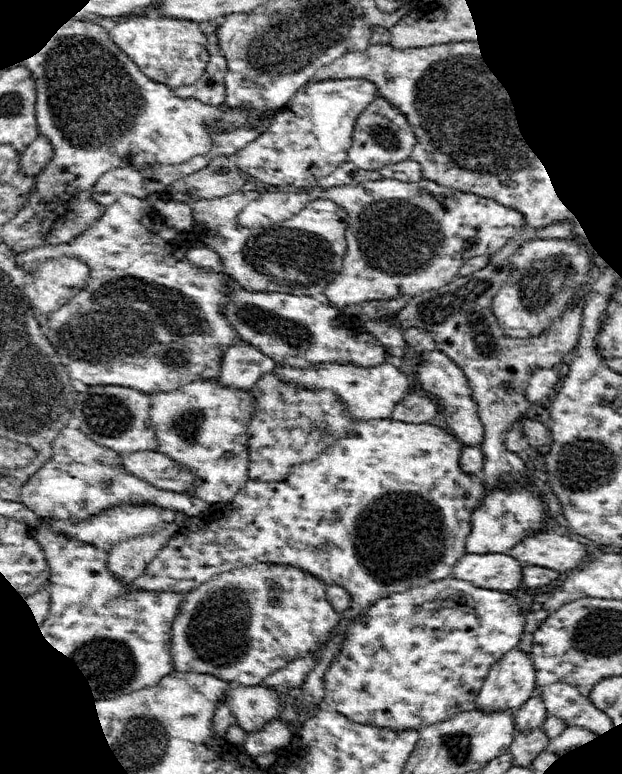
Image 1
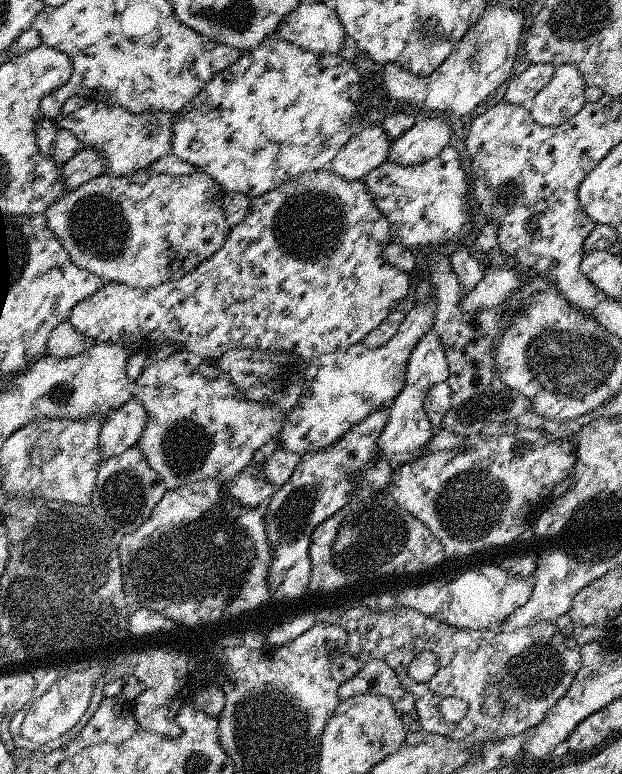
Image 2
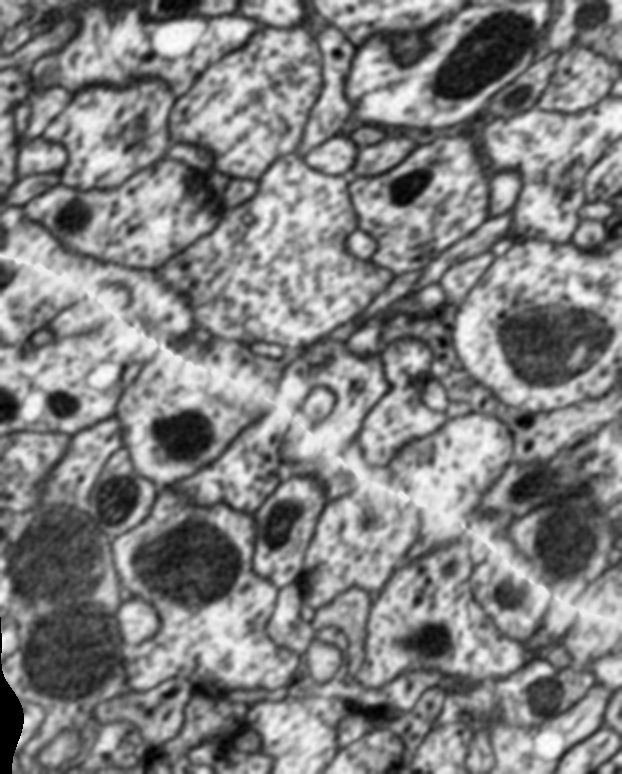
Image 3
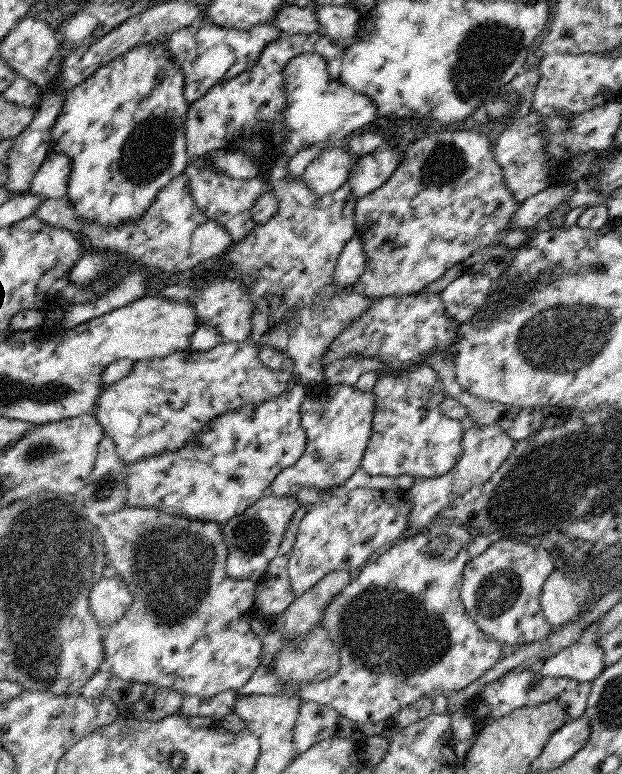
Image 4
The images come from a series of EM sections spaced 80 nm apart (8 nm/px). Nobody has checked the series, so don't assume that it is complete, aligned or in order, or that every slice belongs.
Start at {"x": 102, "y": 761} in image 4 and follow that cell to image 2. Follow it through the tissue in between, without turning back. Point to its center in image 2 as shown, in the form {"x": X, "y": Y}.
{"x": 197, "y": 764}

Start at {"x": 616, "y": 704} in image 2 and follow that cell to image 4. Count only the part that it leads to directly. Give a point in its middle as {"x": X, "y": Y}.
{"x": 573, "y": 737}

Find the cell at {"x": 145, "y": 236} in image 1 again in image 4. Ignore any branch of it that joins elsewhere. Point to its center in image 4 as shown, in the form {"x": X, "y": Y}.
{"x": 190, "y": 628}

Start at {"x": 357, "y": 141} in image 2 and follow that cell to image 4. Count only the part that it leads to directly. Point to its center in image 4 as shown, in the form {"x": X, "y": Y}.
{"x": 333, "y": 169}

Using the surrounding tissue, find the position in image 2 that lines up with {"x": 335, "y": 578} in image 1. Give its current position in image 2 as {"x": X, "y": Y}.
{"x": 238, "y": 227}

